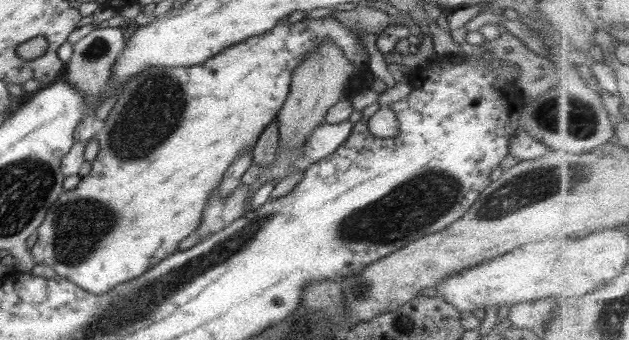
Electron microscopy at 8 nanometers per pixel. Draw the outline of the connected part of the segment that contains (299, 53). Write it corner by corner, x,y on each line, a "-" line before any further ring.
327,16
319,17
319,19
307,19
304,17
293,24
287,23
286,20
279,20
276,25
273,25
273,29
255,37
247,37
247,39
237,42
235,45
225,47
225,49
213,54
213,57
209,57
209,60
203,61
201,64
191,65
191,67
147,67
147,69
139,71
137,75
126,79
125,83
120,87
117,101
111,108
111,111
109,111
109,115
97,125
97,132
93,139
97,141
98,150
95,159
90,163
90,172
81,177
74,189
62,191
57,196
57,199
47,209
43,221
37,226
36,242
30,248
30,256
33,258
34,263
41,263
41,265
51,267
58,277
73,282
77,287
95,296
109,292
117,284
126,283
142,276
143,273
147,272
147,269
157,265
162,259
169,257
177,251
179,242
183,241
187,235
191,235
197,229
206,201
223,179
229,165
237,159
237,156
242,151
252,149
265,127
273,119
276,119
277,112
281,109
289,93
289,84
293,70
305,60
305,57
313,53
314,49
323,44
325,40
331,40
341,50
347,62
355,70
360,70
358,74
367,71
361,70
363,65
368,64
369,55
367,50
360,46
357,39
351,35
351,31
347,31
333,17

